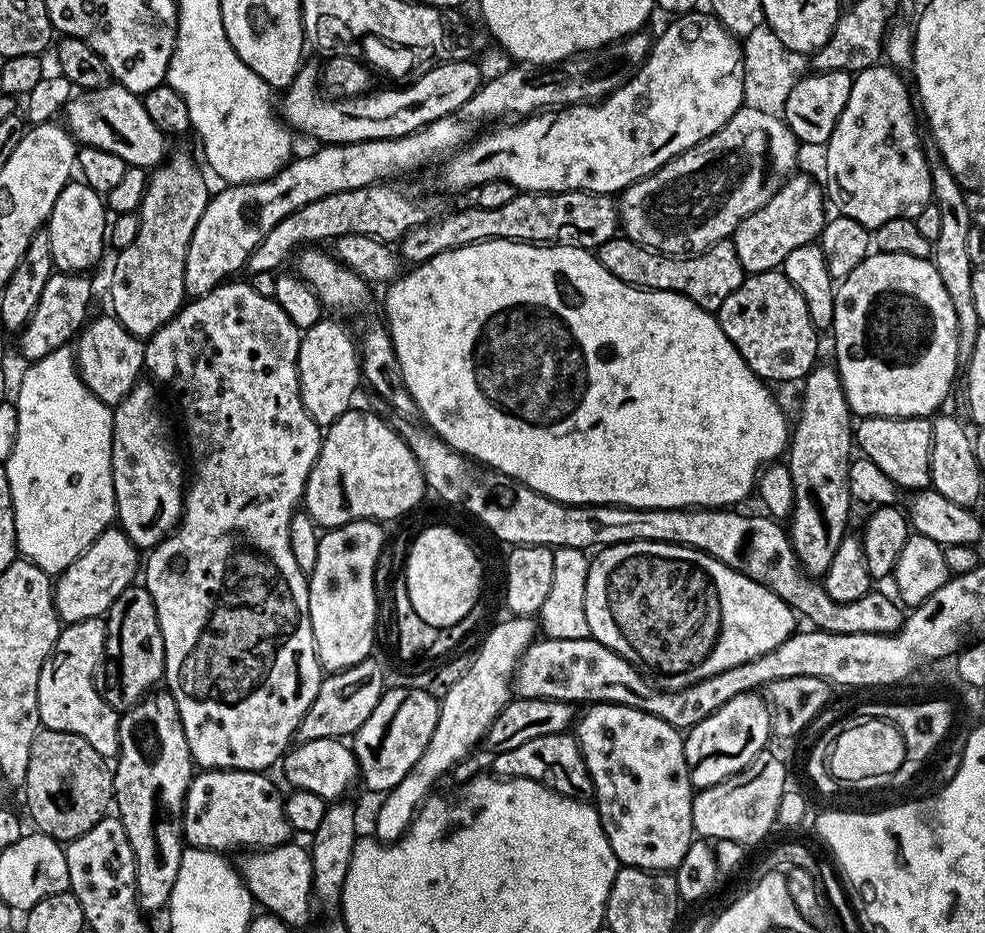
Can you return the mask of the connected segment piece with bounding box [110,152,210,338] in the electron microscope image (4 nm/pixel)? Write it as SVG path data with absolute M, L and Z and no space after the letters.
M176 152L151 169L146 186L146 194L138 209L140 225L138 234L130 246L119 249L115 253L116 265L112 268L110 278L111 313L116 320L122 322L126 330L137 338L153 335L170 318L177 315L186 302L185 290L186 254L190 246L190 238L194 238L194 226L198 226L198 218L206 210L210 199L208 184L200 173L198 165L192 161L188 152Z

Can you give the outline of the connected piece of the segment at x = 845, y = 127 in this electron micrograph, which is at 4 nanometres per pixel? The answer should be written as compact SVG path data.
M884 62L872 64L855 73L846 110L842 110L842 118L838 118L838 126L834 126L834 134L830 134L823 149L824 172L828 175L827 203L831 207L833 204L839 215L854 218L854 222L869 230L882 226L882 222L890 222L890 218L915 220L928 204L933 203L928 159L920 132L916 129L918 112L914 107L914 96L909 81L907 84L900 76L903 75L897 69Z

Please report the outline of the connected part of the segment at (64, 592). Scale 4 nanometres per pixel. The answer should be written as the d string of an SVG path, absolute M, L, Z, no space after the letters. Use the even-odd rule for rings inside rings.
M113 526L104 531L93 544L84 551L64 572L55 577L52 597L56 613L64 624L82 622L86 618L103 617L110 610L110 606L126 590L138 576L141 567L141 557L124 529Z

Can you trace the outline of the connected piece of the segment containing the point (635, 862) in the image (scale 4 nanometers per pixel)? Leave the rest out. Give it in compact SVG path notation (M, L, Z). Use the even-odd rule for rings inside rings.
M590 704L581 712L584 713L582 713L581 716L579 713L578 719L574 724L574 735L577 743L580 744L582 758L586 762L586 770L592 779L596 813L600 815L602 830L614 850L617 861L625 868L641 868L647 872L671 873L680 865L682 858L686 858L686 850L690 850L694 839L692 830L692 798L694 789L690 782L688 767L686 766L684 736L682 735L681 729L670 726L666 722L662 722L662 718L658 718L654 714L646 714L642 710L634 710L630 706L622 706L621 704Z

